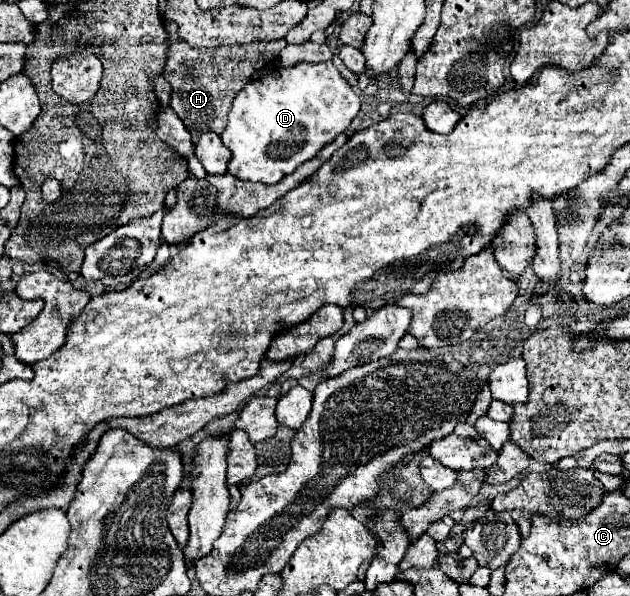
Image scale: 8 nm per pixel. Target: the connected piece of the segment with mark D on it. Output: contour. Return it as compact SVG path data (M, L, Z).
M332 61L298 63L294 67L284 69L284 73L270 73L258 81L250 81L234 97L232 111L228 113L228 125L220 135L220 139L232 153L228 161L228 173L238 179L274 185L282 177L292 173L296 167L300 167L304 161L312 159L324 145L332 143L338 133L346 131L358 111L360 97L332 65Z

